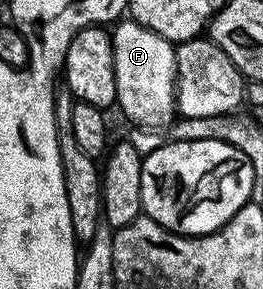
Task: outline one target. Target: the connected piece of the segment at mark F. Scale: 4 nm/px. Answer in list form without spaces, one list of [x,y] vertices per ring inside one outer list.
[[[130,19],[120,20],[112,28],[111,42],[114,51],[114,78],[117,84],[116,106],[134,126],[150,130],[167,128],[177,117],[174,44]]]

